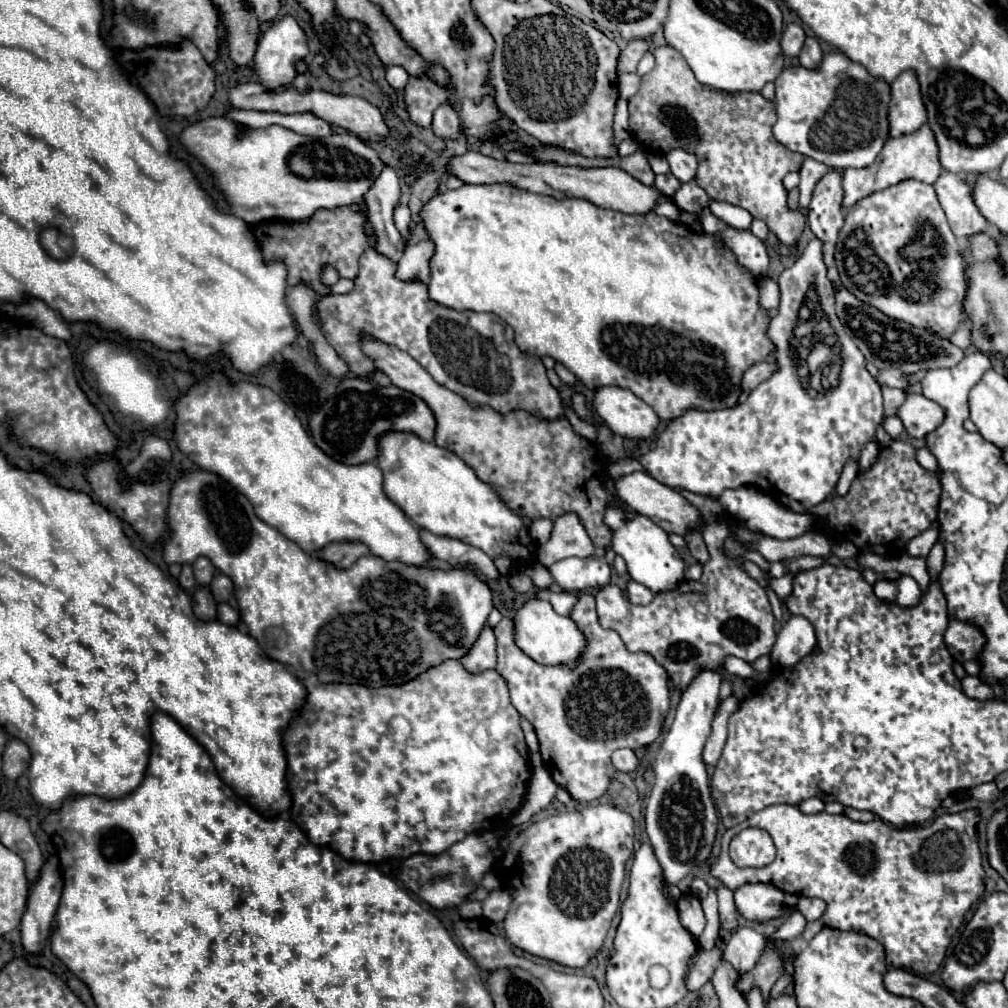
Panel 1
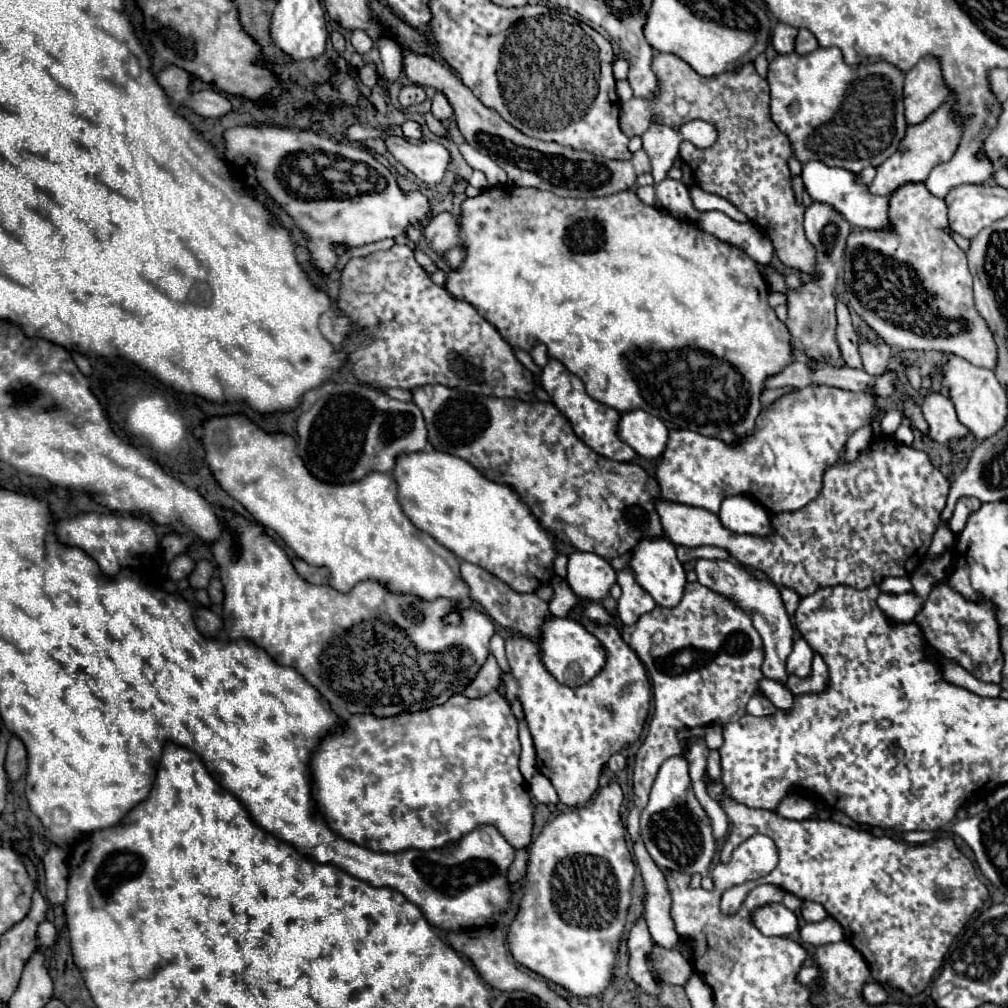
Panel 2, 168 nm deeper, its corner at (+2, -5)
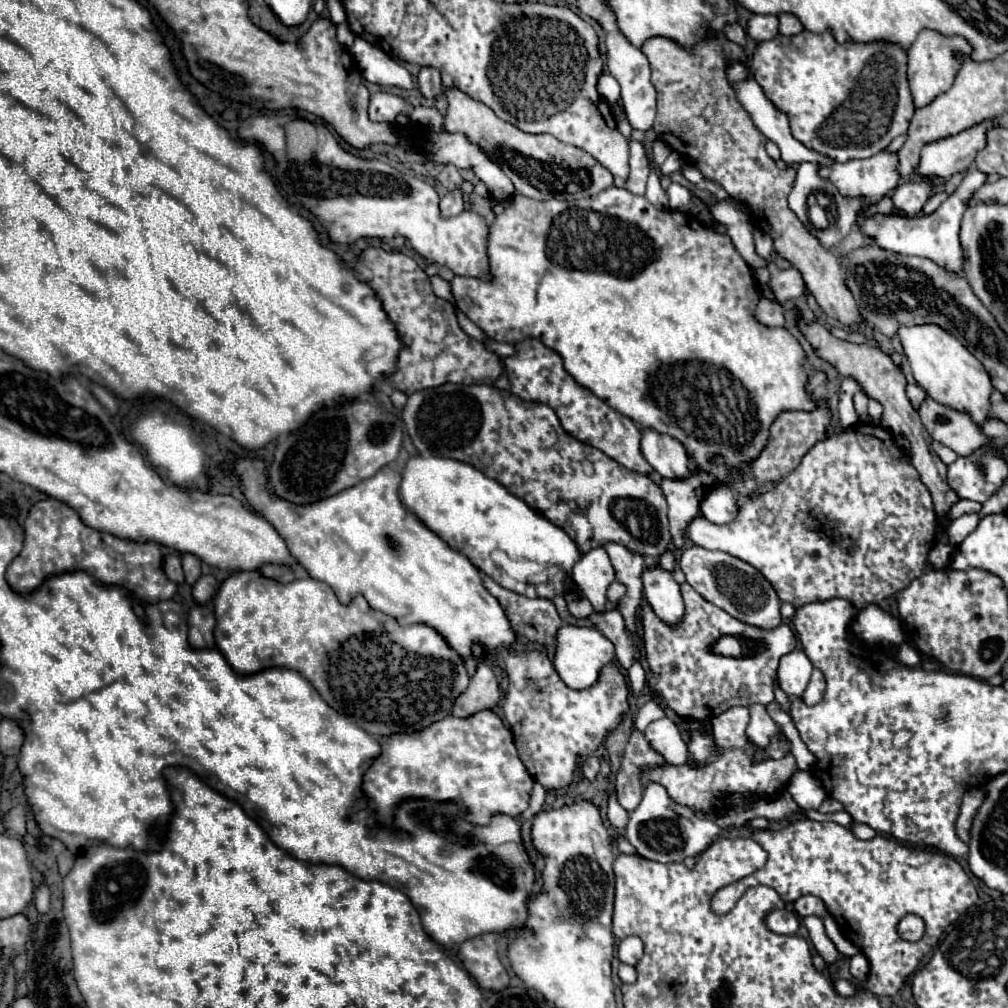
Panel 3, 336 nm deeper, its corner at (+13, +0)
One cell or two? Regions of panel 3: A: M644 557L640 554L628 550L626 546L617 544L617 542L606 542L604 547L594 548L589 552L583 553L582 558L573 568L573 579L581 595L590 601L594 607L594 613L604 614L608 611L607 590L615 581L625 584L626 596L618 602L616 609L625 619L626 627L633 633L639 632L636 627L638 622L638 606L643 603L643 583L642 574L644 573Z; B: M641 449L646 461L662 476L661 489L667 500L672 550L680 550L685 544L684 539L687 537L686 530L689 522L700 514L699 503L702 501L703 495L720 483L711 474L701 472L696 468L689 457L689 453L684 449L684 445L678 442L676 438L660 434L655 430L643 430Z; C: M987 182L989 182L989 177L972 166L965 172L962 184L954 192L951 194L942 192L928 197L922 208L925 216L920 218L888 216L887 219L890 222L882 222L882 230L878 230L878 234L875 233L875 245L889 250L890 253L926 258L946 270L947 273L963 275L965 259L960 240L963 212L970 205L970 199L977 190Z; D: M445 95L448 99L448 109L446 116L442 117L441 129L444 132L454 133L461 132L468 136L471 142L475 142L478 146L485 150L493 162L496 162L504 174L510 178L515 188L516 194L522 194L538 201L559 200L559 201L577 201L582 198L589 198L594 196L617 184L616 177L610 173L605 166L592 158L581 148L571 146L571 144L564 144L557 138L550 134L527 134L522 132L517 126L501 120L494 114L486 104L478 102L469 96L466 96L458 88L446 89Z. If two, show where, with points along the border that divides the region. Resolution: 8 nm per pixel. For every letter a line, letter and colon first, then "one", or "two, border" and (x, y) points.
A: two, border (604, 547), (603, 549), (615, 572), (616, 580)
B: two, border (691, 461), (688, 464), (690, 474), (686, 479), (671, 479), (668, 477), (662, 479)
C: two, border (949, 194), (932, 211), (925, 215)
D: one

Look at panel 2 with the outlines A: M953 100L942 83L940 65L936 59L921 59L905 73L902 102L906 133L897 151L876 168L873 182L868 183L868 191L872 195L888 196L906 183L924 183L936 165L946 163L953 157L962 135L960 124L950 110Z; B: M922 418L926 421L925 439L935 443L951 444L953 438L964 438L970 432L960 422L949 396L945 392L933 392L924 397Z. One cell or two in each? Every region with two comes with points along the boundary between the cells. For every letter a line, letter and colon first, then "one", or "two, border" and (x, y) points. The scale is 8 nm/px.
A: two, border (948, 96), (923, 121), (907, 126)
B: one

